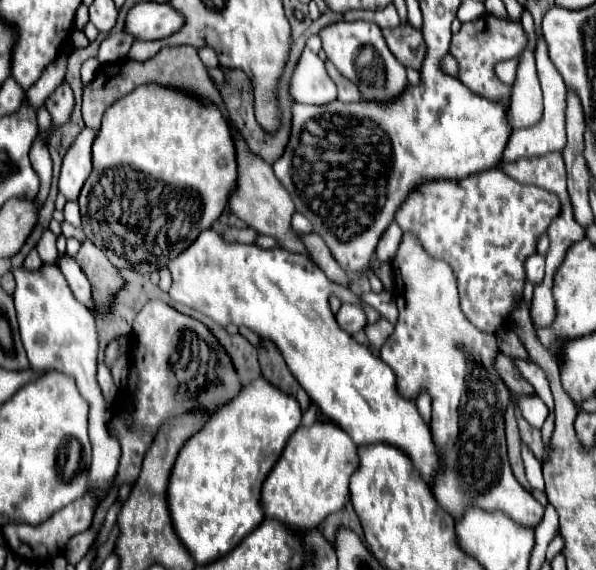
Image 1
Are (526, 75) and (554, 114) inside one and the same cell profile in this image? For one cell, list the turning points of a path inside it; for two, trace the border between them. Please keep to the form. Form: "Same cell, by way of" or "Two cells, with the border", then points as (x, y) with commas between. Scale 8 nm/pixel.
Two cells, with the border (512, 131), (533, 127), (533, 125), (539, 124), (543, 118), (544, 97), (536, 70), (536, 57), (534, 54), (537, 38)

